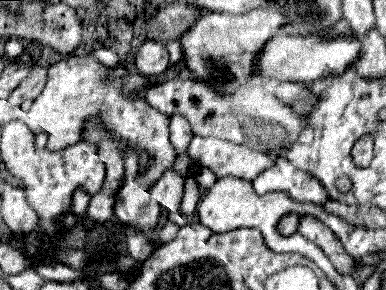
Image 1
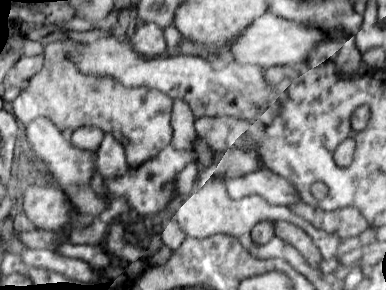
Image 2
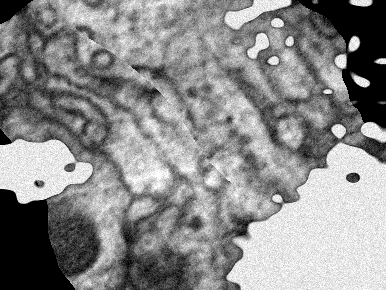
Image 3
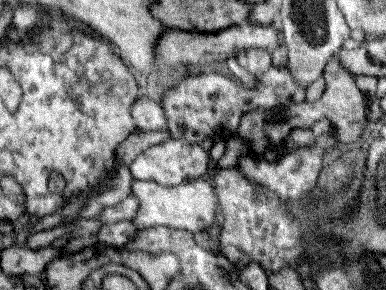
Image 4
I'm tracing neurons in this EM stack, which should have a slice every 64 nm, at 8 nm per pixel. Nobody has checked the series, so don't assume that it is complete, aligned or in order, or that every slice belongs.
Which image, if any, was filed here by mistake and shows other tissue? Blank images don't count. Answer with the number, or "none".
none

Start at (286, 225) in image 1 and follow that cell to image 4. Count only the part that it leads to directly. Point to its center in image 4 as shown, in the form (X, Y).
(119, 235)

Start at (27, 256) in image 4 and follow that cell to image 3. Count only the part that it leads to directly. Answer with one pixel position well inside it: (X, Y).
(9, 68)

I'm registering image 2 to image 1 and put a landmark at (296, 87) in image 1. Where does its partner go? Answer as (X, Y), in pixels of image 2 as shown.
(297, 66)

